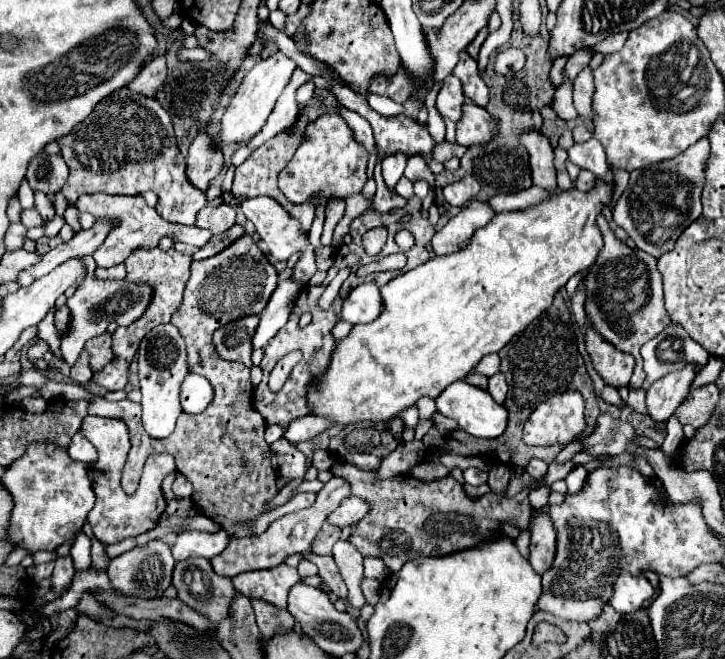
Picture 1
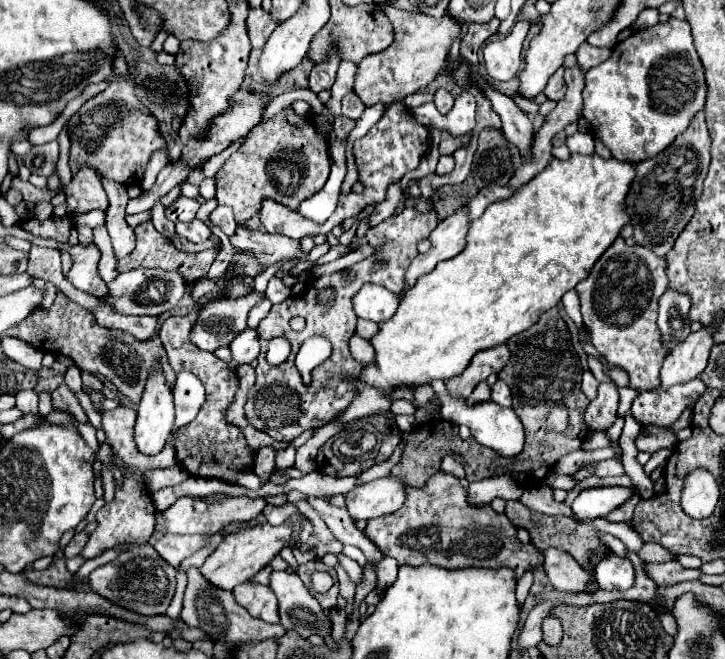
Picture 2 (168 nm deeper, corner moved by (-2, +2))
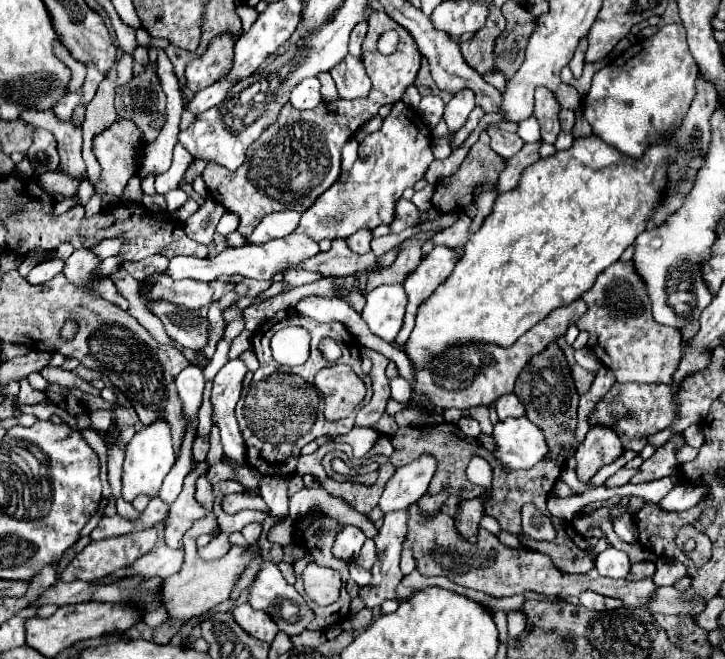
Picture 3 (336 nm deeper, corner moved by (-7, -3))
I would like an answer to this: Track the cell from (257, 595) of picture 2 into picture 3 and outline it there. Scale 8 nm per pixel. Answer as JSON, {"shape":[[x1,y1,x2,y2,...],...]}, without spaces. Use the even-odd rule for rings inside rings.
{"shape":[[238,603,232,609,232,615,234,615,236,623,256,639,272,643,272,639,280,631,280,629,276,629,276,623,272,621,272,617,268,617,268,613,260,613,258,609,252,609,252,605]]}

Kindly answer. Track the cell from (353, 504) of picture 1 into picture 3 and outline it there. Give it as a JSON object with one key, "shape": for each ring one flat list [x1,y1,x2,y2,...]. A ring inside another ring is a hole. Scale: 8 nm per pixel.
{"shape":[[422,455,420,459,396,469,396,473,386,483,384,493,380,495,380,511,388,515,392,511,408,509,426,493,434,471,436,461,430,455]]}

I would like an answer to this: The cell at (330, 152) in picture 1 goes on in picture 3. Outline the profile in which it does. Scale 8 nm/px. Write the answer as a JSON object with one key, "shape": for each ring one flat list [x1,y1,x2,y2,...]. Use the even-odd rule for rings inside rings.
{"shape":[[346,55,346,59,340,61,332,69,330,75,338,87,340,99,358,99,370,93,372,83,368,81,368,75,366,75,366,69,360,57]]}

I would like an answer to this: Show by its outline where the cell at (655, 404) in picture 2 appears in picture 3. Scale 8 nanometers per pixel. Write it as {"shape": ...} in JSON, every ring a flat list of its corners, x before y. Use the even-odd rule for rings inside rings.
{"shape":[[616,383,594,407,590,423,608,425,618,431,622,447,642,451,648,437,670,427,676,419,676,403,672,385,638,385,638,383]]}

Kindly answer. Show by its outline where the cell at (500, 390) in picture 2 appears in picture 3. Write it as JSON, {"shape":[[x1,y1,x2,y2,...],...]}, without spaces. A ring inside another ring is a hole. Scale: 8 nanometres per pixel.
{"shape":[[506,393,504,397,500,397,496,401,496,411,500,421,508,419,508,417,522,417,524,415,524,405,520,403,520,399,514,393]]}

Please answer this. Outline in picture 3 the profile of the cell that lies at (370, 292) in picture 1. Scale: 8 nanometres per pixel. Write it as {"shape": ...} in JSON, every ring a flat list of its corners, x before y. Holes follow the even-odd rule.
{"shape":[[380,285,366,295,362,319,370,331,388,343,394,343,404,323,406,295,402,285]]}

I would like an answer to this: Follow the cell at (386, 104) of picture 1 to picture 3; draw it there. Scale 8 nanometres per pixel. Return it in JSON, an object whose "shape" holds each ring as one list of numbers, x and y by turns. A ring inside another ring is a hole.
{"shape":[[464,89,464,91,456,93,444,111,444,121,448,123,450,131,458,131,466,123,468,115,472,113,474,107,476,105,474,105,474,93,472,91]]}

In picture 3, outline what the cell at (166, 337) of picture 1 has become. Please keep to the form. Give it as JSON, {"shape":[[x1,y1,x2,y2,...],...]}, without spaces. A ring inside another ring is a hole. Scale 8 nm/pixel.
{"shape":[[154,421,152,425,138,431,126,447,124,473,122,473,122,497,126,501,132,501,140,493,146,493,148,497,156,495,174,461,176,461,176,451,172,445,172,431,168,429,168,423]]}

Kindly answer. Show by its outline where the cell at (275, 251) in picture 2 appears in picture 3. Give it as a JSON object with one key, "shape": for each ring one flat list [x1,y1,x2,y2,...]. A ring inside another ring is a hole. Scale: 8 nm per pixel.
{"shape":[[346,239,334,241,332,249,328,253,318,253,316,257,310,257,304,261,304,265,296,265,296,269,306,269,306,271,318,271,324,277,330,275,350,275,358,271,366,271,376,267,376,255,356,255,350,251]]}

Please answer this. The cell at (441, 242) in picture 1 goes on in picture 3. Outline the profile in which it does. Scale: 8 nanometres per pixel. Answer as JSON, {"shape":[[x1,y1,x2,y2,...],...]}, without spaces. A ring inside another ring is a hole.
{"shape":[[436,245,416,267,416,271,412,271,406,281,404,281,404,291,408,297,408,305,406,305,406,317,404,317,404,327,396,337,398,345,404,345,406,339,410,337,412,329,414,329,414,317,416,317,416,309,418,305,432,295,432,291,452,273,452,269,458,263,458,253,454,251,454,247,448,245]]}

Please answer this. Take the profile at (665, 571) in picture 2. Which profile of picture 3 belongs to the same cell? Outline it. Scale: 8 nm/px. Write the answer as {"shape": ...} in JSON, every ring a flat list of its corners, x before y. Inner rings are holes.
{"shape":[[650,561,634,563,632,571,628,575,628,581,640,581,640,579,646,579,646,577,654,577,654,573,656,573,656,565,654,563,650,563]]}

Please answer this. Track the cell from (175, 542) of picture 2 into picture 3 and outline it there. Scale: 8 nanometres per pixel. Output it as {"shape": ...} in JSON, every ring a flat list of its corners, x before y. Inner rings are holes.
{"shape":[[168,545,156,547,150,553,146,553,144,557,140,557,138,561,132,563,132,567,128,569,120,569,112,575,108,575,110,581,116,581,120,577,128,577,128,575,144,575,144,577,170,577,174,573,180,571,180,565,184,563,184,549,170,549]]}

